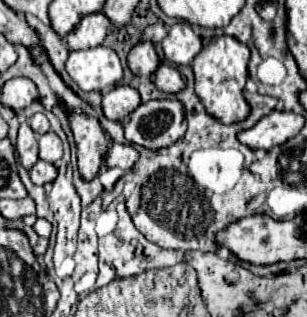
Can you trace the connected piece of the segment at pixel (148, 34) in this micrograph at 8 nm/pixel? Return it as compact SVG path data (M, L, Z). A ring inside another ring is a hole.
M156 23L156 25L146 27L146 31L142 33L142 39L152 41L152 43L160 43L166 35L168 35L168 29L164 27L164 23Z

